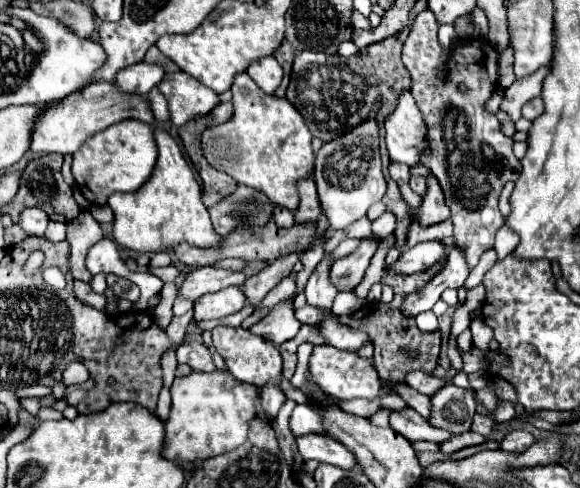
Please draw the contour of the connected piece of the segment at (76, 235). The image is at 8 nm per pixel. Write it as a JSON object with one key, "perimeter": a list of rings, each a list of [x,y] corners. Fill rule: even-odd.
{"perimeter":[[[80,212],[78,218],[74,218],[74,222],[68,224],[68,232],[66,232],[66,240],[70,244],[70,258],[68,258],[68,270],[74,276],[74,280],[84,280],[90,282],[90,272],[84,266],[84,258],[86,252],[92,244],[96,244],[102,238],[102,228],[100,224],[92,218],[90,212]]]}

